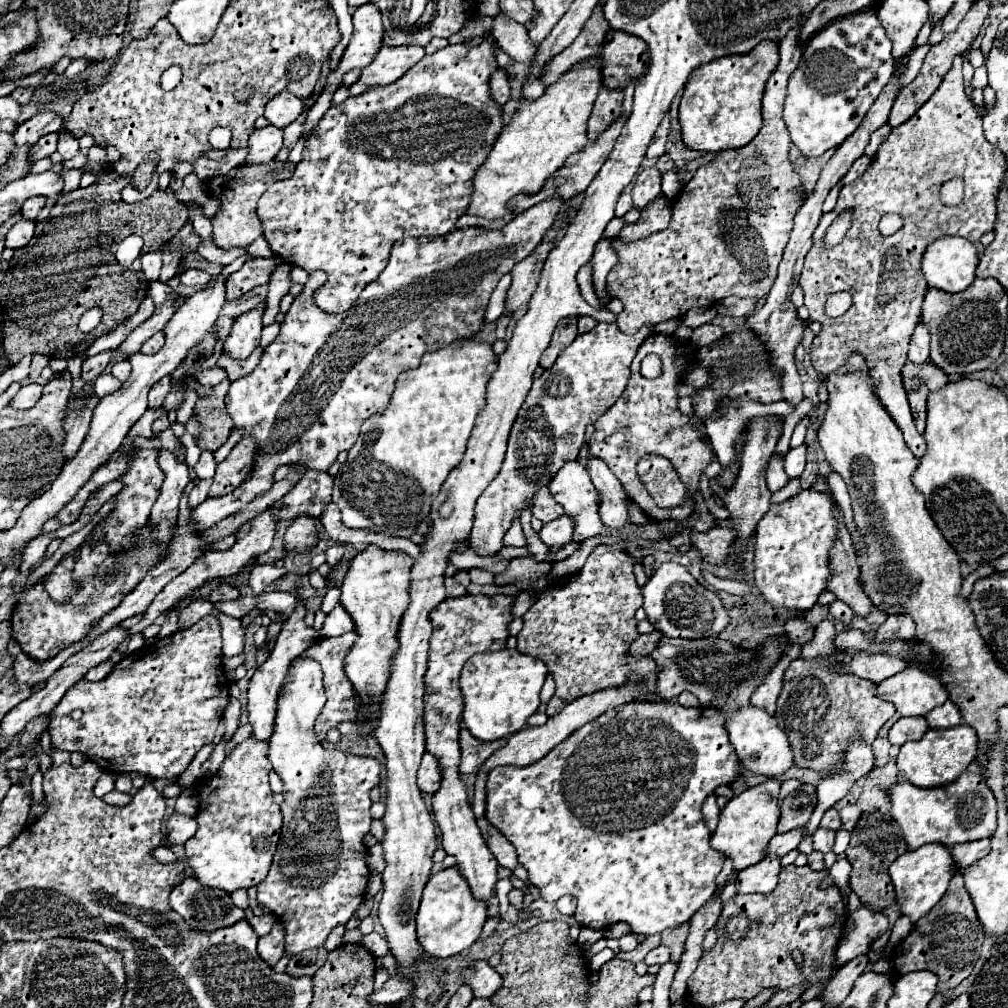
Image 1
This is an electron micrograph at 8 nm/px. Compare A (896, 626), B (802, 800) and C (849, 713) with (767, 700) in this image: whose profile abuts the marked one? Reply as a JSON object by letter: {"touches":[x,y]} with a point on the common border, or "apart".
{"A":"apart","B":"apart","C":{"touches":[780,693]}}

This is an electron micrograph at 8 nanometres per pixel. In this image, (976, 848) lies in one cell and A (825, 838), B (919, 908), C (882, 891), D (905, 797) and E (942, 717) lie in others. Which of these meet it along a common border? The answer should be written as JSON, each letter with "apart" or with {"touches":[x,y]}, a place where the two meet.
{"A":"apart","B":{"touches":[954,859]},"C":"apart","D":{"touches":[970,841]},"E":"apart"}

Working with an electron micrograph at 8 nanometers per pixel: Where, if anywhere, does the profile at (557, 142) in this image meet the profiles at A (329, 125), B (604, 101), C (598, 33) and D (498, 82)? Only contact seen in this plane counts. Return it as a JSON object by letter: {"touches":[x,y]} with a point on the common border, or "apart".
{"A":{"touches":[482,165]},"B":{"touches":[590,113]},"C":{"touches":[570,69]},"D":{"touches":[510,87]}}

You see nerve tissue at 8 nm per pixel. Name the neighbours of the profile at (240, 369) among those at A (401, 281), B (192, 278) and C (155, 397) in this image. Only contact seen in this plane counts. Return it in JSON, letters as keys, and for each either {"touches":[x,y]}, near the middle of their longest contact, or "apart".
{"A":{"touches":[253,370]},"B":"apart","C":"apart"}

